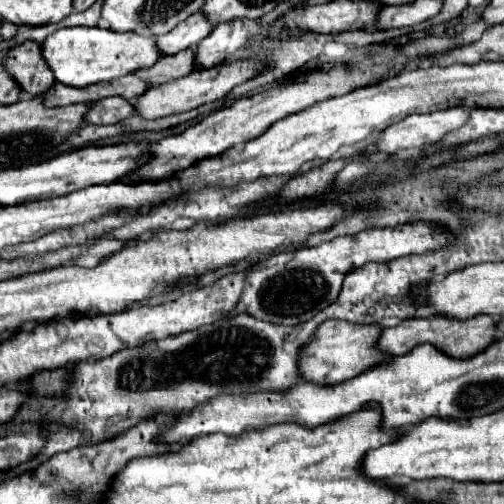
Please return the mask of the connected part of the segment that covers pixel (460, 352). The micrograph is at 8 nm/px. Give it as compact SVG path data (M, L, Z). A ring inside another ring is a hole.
M478 314L478 316L466 318L466 320L430 316L430 318L408 318L408 320L402 320L396 328L384 328L384 332L378 340L378 350L386 352L390 356L402 356L402 354L408 354L414 346L428 342L452 358L470 358L496 340L498 340L498 320L494 320L490 316Z

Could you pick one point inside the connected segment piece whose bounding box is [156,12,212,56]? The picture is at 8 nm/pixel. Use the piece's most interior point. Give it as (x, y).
(187, 34)

